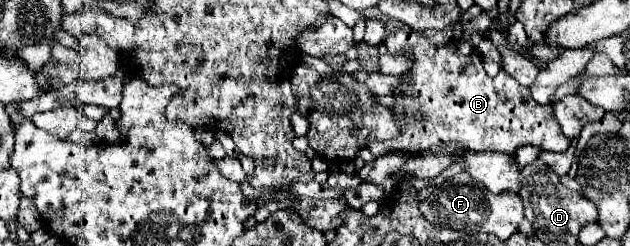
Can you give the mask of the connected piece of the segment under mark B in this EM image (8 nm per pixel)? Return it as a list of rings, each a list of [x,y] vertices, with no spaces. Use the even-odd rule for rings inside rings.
[[[398,25],[386,35],[384,45],[390,53],[406,49],[412,51],[416,57],[416,65],[412,67],[412,71],[400,77],[400,89],[396,93],[396,105],[392,109],[396,121],[400,123],[400,129],[404,131],[404,135],[400,135],[400,141],[404,139],[404,151],[420,153],[446,141],[460,141],[464,147],[470,147],[472,151],[500,151],[508,155],[514,155],[514,151],[520,145],[528,143],[554,153],[564,153],[570,147],[570,139],[560,131],[560,123],[556,123],[552,107],[534,103],[528,87],[520,85],[504,69],[496,77],[486,75],[482,59],[470,43],[452,41],[446,45],[432,45],[422,31],[412,31],[406,25]]]

